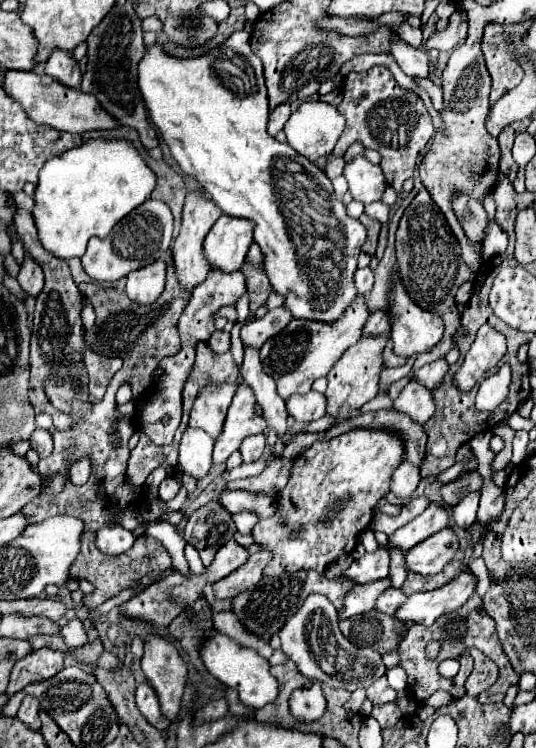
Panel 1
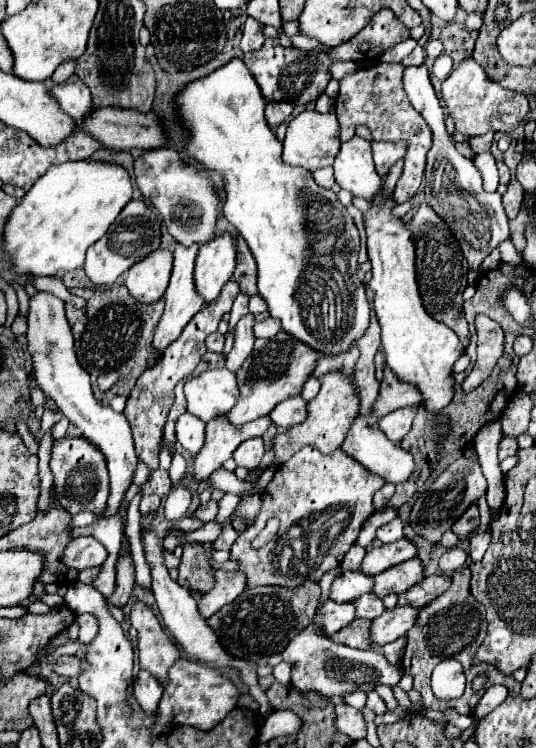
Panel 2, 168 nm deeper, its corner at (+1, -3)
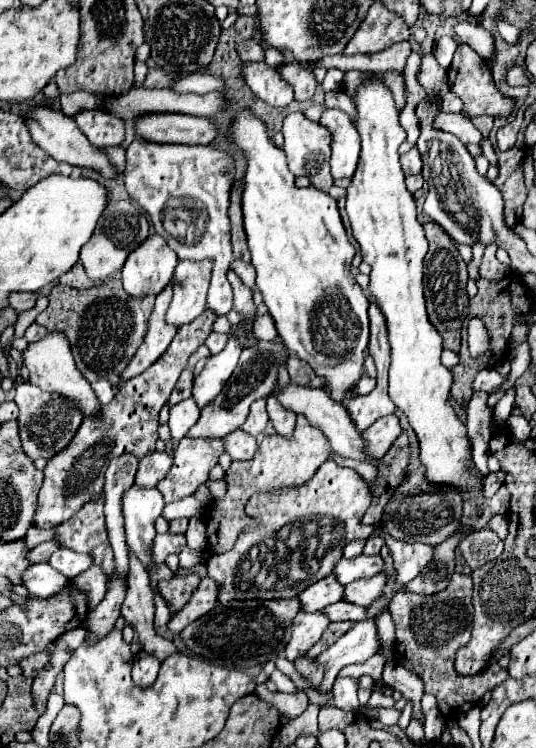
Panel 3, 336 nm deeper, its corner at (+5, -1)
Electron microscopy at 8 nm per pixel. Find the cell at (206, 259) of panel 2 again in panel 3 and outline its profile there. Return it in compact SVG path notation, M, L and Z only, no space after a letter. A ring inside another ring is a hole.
M212 260L178 262L174 272L174 296L166 312L168 324L188 324L206 310L206 294L210 286L212 266Z

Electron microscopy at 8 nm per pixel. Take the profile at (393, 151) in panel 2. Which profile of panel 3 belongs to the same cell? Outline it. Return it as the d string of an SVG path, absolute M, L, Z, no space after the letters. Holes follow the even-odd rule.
M406 104L406 110L400 114L400 124L408 134L408 142L410 144L414 144L416 140L418 140L418 136L420 136L420 120L418 120L418 116L416 116L416 106L412 106L412 104Z

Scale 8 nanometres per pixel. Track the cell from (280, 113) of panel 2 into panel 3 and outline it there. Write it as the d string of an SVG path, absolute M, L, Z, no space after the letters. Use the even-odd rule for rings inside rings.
M264 62L244 64L242 74L244 74L250 90L260 100L264 100L268 106L284 108L294 100L292 88L288 88L288 84L284 84L284 80L280 80L278 72L270 66L266 66Z

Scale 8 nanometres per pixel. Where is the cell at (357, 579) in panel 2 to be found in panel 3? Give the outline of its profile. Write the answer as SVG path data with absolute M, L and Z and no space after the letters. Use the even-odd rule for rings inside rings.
M334 574L318 580L316 584L308 586L300 596L300 604L302 610L306 612L316 612L316 610L324 610L326 606L340 602L344 598L344 586L336 580Z

